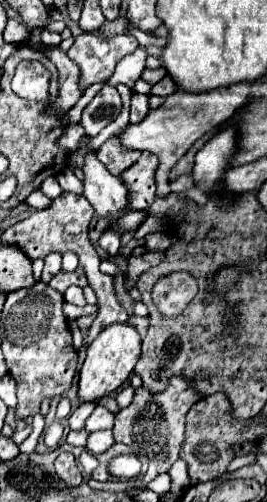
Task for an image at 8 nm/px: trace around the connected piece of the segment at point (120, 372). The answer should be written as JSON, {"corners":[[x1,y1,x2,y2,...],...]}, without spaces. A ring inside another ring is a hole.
{"corners":[[123,323,103,329,99,337,87,347,87,357,79,371,79,401,97,403,101,397,117,391,131,375,139,357,141,357,141,337,135,331,135,327]]}

